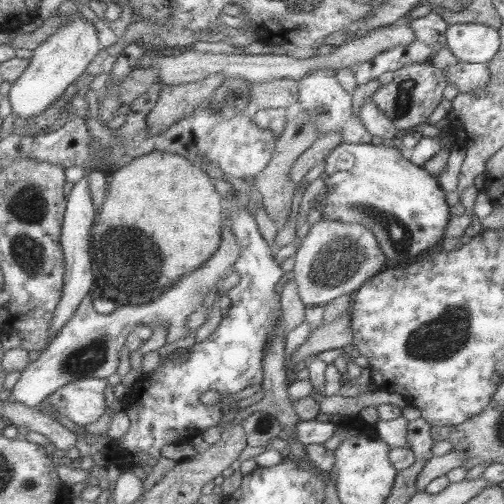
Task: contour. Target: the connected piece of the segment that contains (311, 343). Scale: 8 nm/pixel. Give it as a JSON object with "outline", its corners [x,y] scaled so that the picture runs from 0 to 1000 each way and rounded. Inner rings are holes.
{"outline":[[[690,611],[671,633],[613,659],[613,667],[601,683],[587,690],[577,704],[573,736],[591,718],[607,718],[613,710],[641,696],[679,692],[688,685],[696,685],[698,677],[694,613]]]}

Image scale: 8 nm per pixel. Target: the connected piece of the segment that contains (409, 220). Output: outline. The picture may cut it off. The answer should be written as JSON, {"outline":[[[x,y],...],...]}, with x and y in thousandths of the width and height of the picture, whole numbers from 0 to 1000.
{"outline":[[[671,286],[643,313],[645,333],[637,345],[643,359],[641,395],[625,403],[639,421],[637,437],[671,433],[685,444],[712,444],[740,460],[744,476],[760,500],[770,526],[812,522],[839,502],[871,488],[879,458],[891,437],[891,411],[883,403],[879,377],[871,371],[867,349],[796,312],[792,296],[778,290],[732,286]]]}

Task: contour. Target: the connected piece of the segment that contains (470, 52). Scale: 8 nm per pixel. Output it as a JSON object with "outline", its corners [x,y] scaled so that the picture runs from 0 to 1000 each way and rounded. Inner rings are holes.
{"outline":[[[942,44],[889,48],[881,69],[885,93],[909,123],[966,125],[992,89],[988,60]]]}

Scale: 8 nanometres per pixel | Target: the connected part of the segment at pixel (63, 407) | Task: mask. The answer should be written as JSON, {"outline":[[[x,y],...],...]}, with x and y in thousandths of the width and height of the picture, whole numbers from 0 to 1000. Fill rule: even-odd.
{"outline":[[[159,750],[113,770],[83,800],[109,808],[117,821],[131,825],[141,837],[169,845],[188,837],[208,817],[208,764],[210,752]]]}

